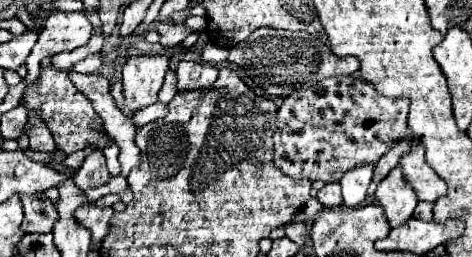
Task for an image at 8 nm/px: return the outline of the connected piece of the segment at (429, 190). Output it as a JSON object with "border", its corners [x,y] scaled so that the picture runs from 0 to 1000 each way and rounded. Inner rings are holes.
{"border":[[[879,564],[862,603],[854,603],[850,650],[854,650],[858,696],[867,712],[875,712],[888,782],[917,790],[917,782],[926,782],[926,767],[943,767],[947,720],[900,634],[900,580],[892,564]]]}

